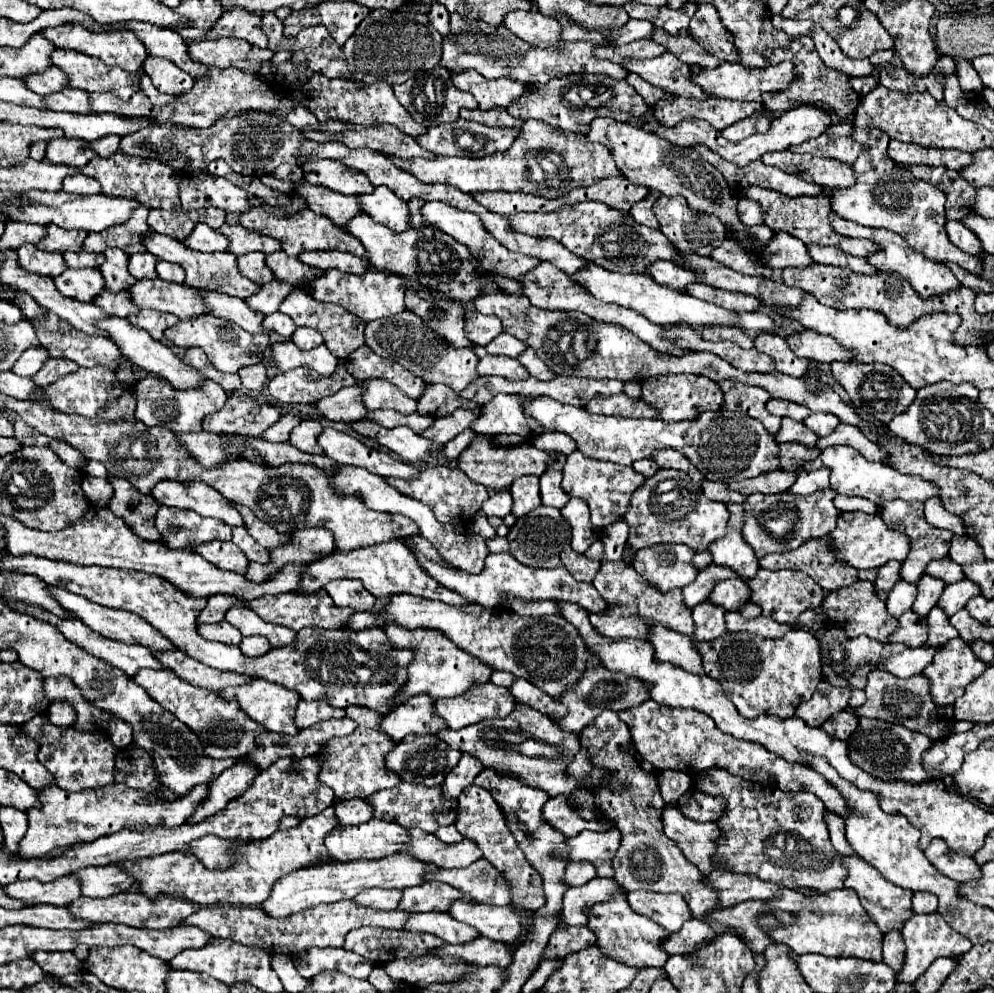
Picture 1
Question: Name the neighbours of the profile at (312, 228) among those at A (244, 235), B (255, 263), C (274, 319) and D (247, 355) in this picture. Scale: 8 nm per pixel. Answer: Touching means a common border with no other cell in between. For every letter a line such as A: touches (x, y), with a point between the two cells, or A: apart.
A: touches (257, 232)
B: apart
C: apart
D: apart

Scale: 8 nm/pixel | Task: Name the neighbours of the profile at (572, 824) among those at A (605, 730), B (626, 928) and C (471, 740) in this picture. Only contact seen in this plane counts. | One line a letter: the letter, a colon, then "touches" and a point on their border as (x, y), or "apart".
A: touches (607, 819)
B: apart
C: touches (559, 794)

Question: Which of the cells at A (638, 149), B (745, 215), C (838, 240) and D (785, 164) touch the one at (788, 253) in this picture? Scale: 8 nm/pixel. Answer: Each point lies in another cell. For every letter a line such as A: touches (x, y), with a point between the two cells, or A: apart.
A: touches (763, 248)
B: apart
C: touches (792, 236)
D: apart

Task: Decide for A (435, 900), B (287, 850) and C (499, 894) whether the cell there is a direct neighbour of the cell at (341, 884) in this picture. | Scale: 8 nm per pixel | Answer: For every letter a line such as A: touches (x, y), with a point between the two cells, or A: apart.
A: touches (414, 885)
B: touches (291, 872)
C: touches (427, 871)

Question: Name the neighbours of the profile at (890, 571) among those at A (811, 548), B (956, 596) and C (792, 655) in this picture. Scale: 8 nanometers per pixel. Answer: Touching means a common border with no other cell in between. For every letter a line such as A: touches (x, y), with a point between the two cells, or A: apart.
A: apart
B: apart
C: apart

